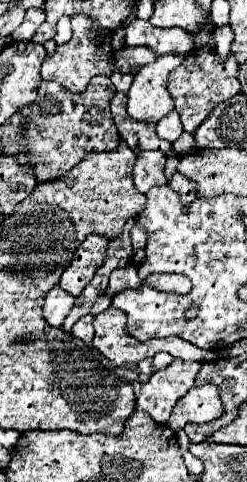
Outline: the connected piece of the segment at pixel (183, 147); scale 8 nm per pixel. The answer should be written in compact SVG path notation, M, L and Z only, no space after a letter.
M182 134L176 142L174 142L174 150L176 150L176 154L180 156L184 156L184 154L188 154L188 152L192 152L192 148L196 148L194 146L194 134Z

